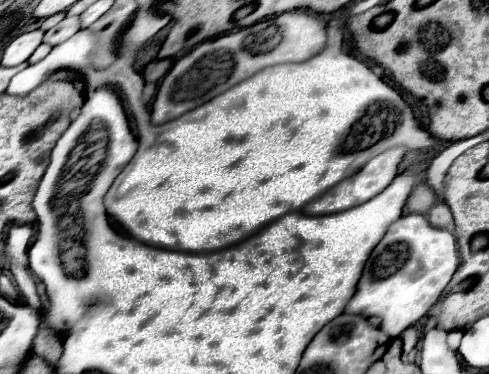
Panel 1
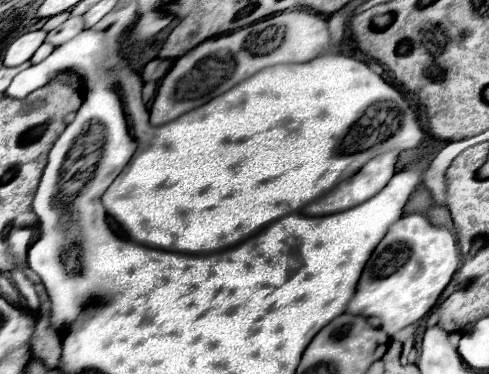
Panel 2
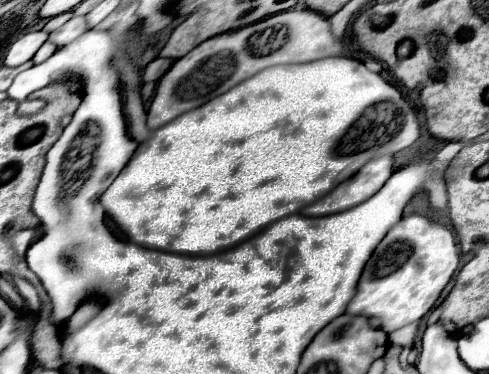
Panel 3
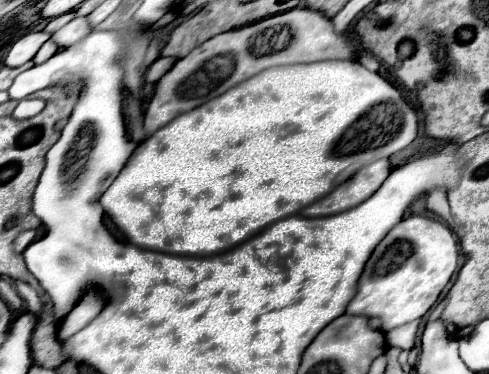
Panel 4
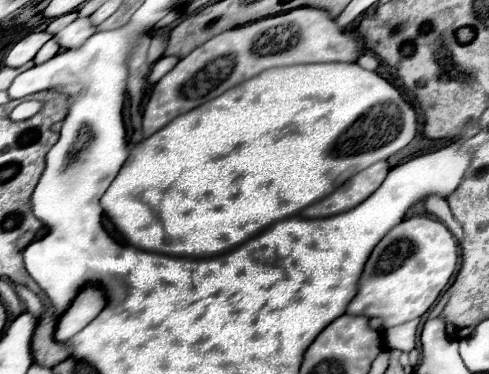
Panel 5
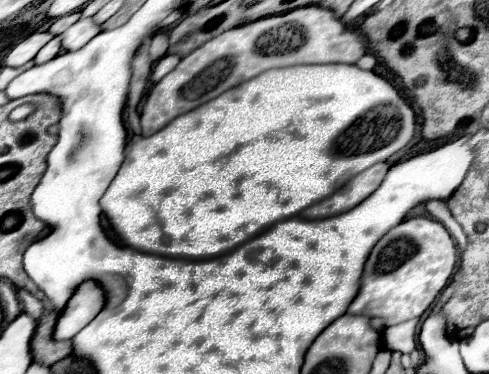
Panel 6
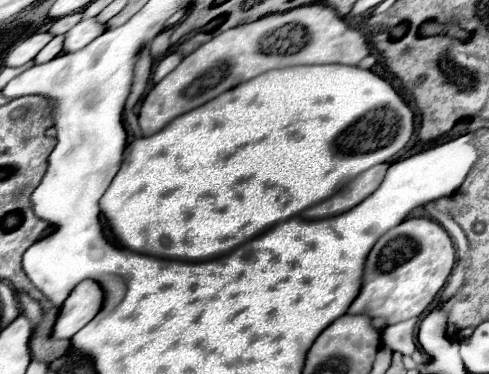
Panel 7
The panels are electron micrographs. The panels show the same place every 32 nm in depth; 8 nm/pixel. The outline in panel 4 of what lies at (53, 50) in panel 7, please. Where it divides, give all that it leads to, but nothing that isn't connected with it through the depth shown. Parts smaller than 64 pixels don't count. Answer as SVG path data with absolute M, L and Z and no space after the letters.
M48 40L48 42L38 50L38 54L32 58L32 62L34 62L34 64L46 62L50 56L54 56L54 52L58 52L58 46L56 46L52 40Z

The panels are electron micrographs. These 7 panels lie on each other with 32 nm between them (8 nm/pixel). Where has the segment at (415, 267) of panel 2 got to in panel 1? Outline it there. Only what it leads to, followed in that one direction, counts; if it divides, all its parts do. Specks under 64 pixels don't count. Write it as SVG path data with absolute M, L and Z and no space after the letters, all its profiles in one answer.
M408 214L398 218L372 250L358 290L346 306L346 312L360 316L382 318L382 330L396 338L406 328L414 326L438 300L458 268L456 240L448 230L434 228L422 214Z

